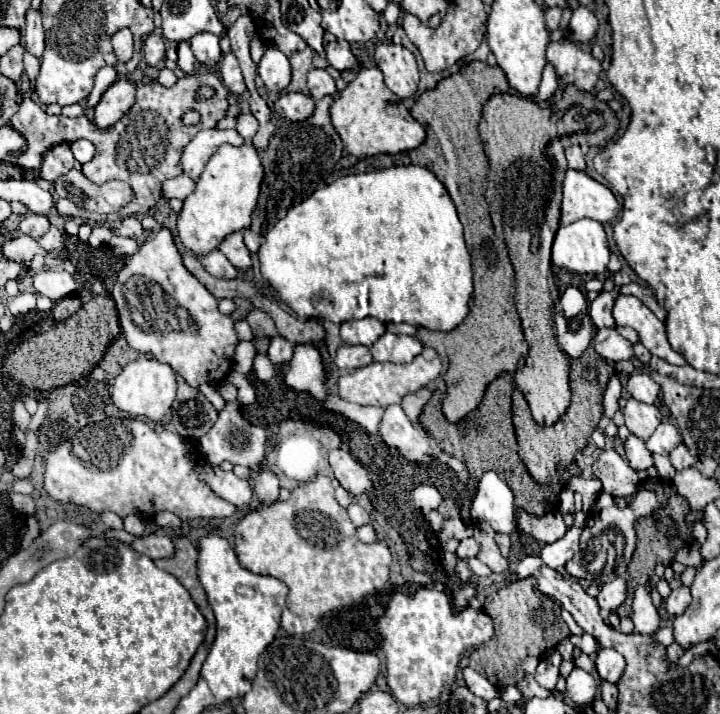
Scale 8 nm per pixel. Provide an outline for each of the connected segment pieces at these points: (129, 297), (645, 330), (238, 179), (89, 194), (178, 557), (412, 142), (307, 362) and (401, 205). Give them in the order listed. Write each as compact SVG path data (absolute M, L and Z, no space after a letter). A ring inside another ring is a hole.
M160 227L140 245L138 253L126 261L126 267L118 273L114 283L112 297L120 313L122 333L132 349L172 365L190 387L198 387L206 381L218 385L218 381L226 379L238 345L234 321L230 315L218 311L218 301L184 267L168 227Z
M618 295L612 315L616 325L632 327L638 333L640 343L652 355L666 359L672 365L686 365L684 357L670 347L664 323L640 299L632 295Z
M252 143L240 147L222 145L208 161L196 189L184 201L184 209L178 215L178 237L184 247L196 255L204 255L216 249L226 235L250 227L250 215L258 203L260 183L264 177L264 167L260 153Z
M68 171L66 175L58 177L54 183L58 197L68 197L74 203L80 203L88 211L94 213L112 213L124 207L128 199L132 199L132 191L128 191L126 183L108 181L104 185L96 185L84 177L82 171Z
M176 535L174 539L176 545L176 553L172 559L158 559L156 565L168 573L172 573L190 593L190 597L194 599L194 603L204 609L206 605L206 593L204 587L198 579L198 549L184 537L184 535Z
M364 67L358 77L346 85L346 89L332 105L332 125L338 131L346 151L356 157L410 151L418 147L426 137L424 127L402 105L402 99L386 87L384 75L378 67Z
M294 345L294 357L288 367L288 385L296 391L308 391L318 401L330 395L330 387L324 379L324 367L320 353L312 345Z
M400 165L400 167L390 167L374 173L358 173L358 175L348 175L340 177L334 183L316 189L306 201L300 205L292 207L286 217L282 217L264 237L264 243L260 245L258 251L260 257L260 269L264 279L274 287L274 291L280 295L280 299L300 317L308 319L322 319L322 321L332 321L332 323L344 323L352 319L364 319L364 317L374 317L382 323L410 323L416 327L426 327L434 331L452 331L458 327L464 317L469 313L470 297L472 297L472 267L471 257L466 243L464 243L464 231L462 223L458 221L456 207L446 191L446 187L436 179L436 175L424 167L418 165Z

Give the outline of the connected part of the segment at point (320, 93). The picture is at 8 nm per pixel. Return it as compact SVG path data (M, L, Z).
M312 69L308 73L308 89L310 89L310 95L318 101L322 99L324 95L334 95L336 93L336 85L334 85L334 79L328 71L324 69Z

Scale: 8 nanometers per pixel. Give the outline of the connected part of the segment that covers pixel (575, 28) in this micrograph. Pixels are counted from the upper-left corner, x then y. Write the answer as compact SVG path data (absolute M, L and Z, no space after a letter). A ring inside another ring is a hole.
M584 5L574 9L572 19L568 23L568 37L578 45L588 45L596 35L596 31L598 31L596 15Z

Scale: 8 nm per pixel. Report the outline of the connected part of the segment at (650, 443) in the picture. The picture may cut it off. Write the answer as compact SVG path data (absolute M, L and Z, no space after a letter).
M660 423L656 427L656 431L652 433L652 437L646 441L646 447L650 449L650 453L668 455L680 443L682 443L682 437L680 437L676 425L672 425L672 423Z

